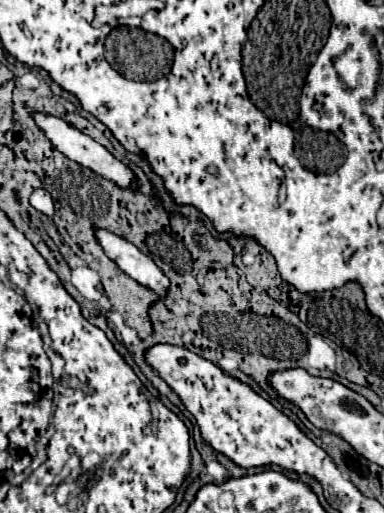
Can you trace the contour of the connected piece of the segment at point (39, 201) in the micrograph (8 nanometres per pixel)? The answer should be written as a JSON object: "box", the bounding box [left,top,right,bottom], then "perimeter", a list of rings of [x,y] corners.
{"box":[29,188,55,216],"perimeter":[[[40,188],[35,190],[29,198],[31,206],[37,210],[37,212],[43,212],[47,216],[53,216],[55,212],[55,206],[53,206],[53,200],[51,200],[51,194],[47,190]]]}

